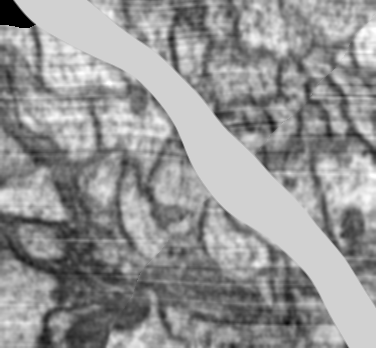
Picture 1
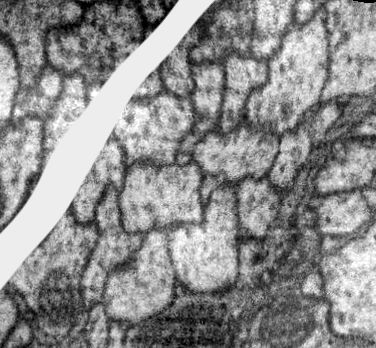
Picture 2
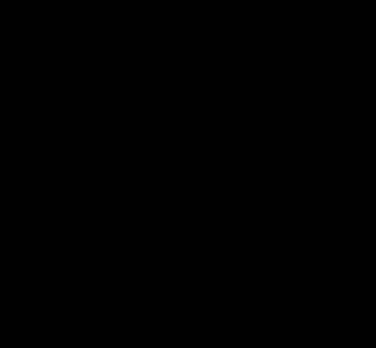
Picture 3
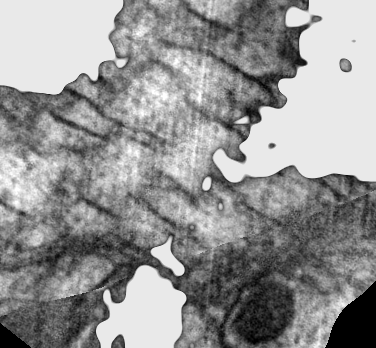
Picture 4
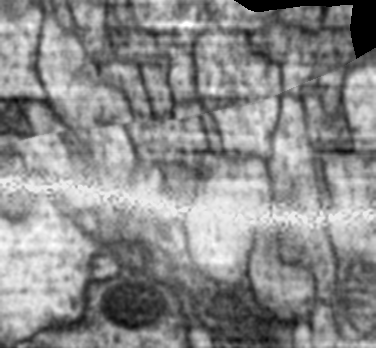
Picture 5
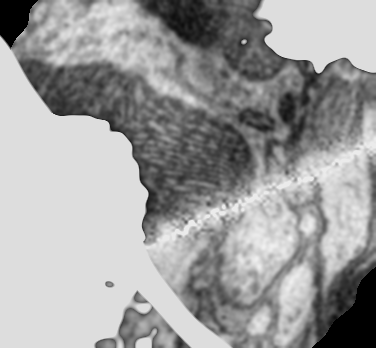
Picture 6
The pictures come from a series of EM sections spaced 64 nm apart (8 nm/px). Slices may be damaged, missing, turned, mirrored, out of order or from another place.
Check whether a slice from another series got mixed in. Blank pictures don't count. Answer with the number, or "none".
6

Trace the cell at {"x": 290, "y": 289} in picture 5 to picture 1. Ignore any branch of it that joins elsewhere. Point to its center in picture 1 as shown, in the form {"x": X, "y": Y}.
{"x": 234, "y": 251}

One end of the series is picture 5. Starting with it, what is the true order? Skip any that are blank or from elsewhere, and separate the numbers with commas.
5, 2, 4, 1

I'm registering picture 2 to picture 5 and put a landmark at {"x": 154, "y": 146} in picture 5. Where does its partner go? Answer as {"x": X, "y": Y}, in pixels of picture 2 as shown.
{"x": 249, "y": 169}

